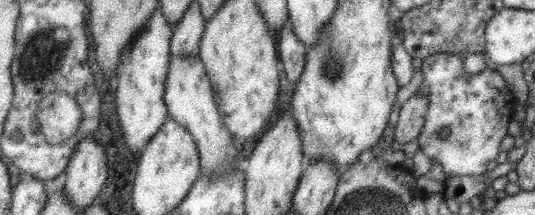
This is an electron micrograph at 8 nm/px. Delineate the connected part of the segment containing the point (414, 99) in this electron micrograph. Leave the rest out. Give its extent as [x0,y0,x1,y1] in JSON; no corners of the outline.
[394,91,428,143]

